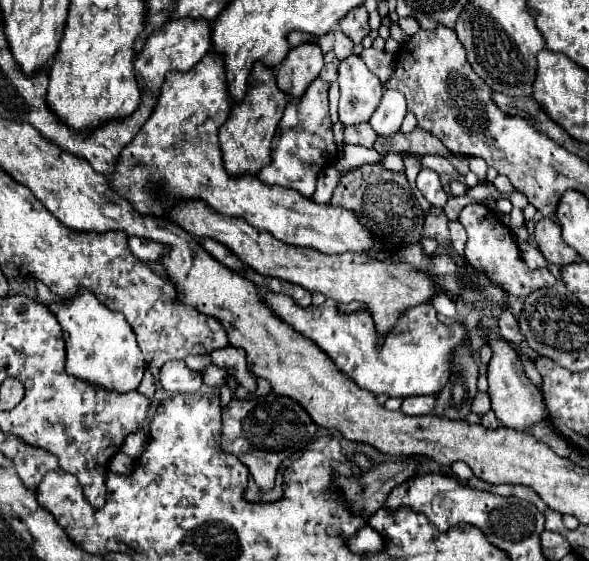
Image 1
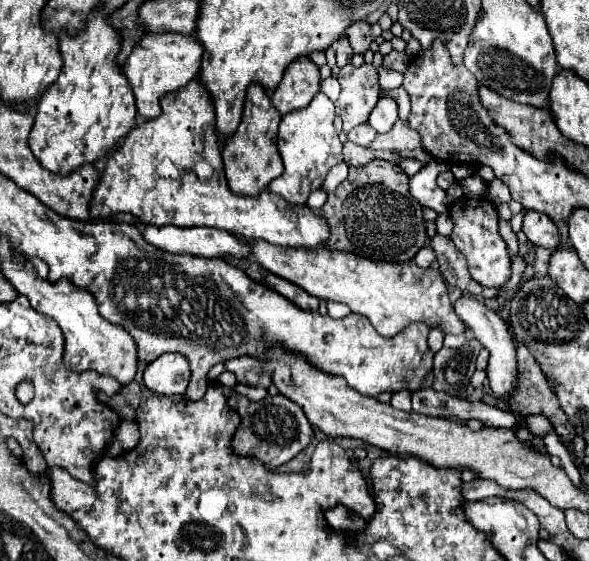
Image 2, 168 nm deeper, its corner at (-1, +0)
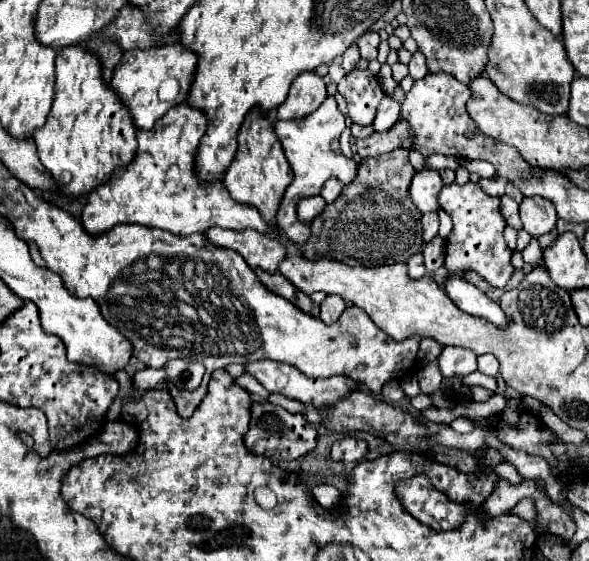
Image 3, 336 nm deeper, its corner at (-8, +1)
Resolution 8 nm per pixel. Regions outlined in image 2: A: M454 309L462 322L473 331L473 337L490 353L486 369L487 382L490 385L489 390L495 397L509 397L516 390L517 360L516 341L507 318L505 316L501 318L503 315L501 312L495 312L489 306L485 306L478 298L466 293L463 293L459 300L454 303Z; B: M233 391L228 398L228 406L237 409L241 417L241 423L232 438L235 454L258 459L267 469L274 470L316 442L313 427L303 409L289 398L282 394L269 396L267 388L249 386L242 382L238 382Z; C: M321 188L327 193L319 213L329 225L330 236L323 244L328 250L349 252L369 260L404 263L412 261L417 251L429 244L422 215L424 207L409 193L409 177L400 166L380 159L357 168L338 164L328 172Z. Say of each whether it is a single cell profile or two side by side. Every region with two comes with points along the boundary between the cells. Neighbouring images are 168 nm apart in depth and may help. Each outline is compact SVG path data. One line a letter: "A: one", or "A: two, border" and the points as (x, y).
A: one
B: two, border (234, 392), (246, 395), (254, 401), (263, 399), (268, 395)
C: two, border (348, 167), (346, 177), (327, 194)

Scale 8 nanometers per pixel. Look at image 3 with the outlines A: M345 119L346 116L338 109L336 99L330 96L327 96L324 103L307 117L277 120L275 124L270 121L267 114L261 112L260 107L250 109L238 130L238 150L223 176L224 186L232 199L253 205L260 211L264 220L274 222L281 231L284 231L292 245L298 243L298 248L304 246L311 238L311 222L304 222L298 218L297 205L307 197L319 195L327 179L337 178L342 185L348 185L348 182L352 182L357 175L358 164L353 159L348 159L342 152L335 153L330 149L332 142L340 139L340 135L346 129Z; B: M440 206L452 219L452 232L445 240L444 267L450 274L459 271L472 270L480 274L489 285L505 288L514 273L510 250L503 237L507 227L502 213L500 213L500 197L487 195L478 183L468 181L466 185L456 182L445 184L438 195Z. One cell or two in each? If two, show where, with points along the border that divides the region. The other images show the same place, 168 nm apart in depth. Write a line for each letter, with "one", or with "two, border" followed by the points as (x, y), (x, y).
A: two, border (274, 124), (273, 129), (292, 174), (291, 181), (280, 197), (274, 221)
B: one

